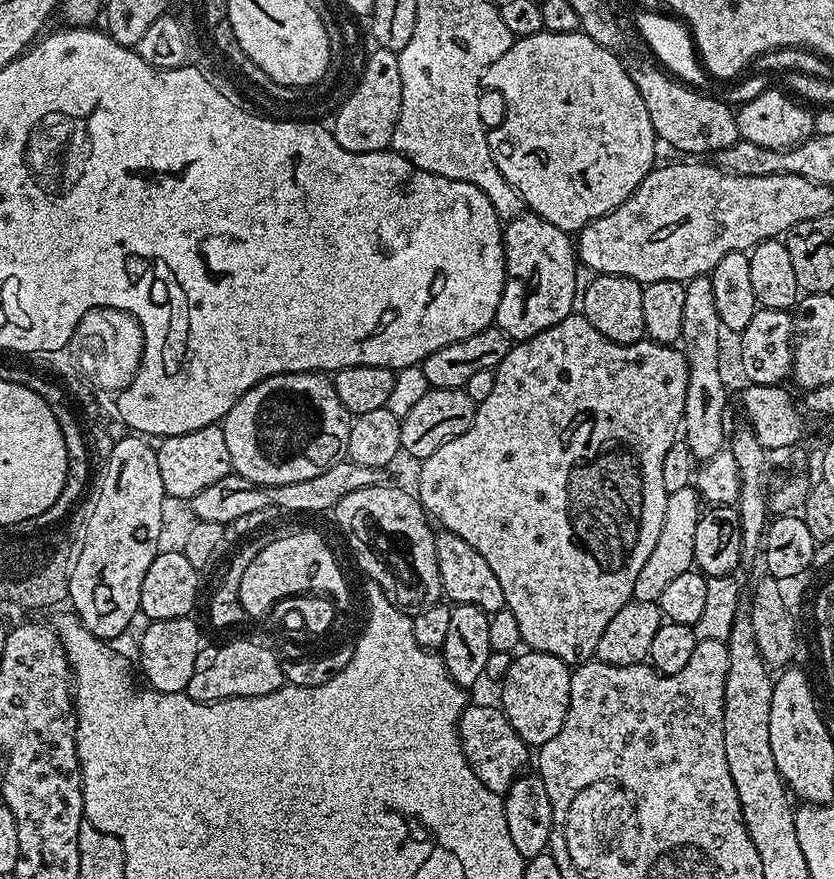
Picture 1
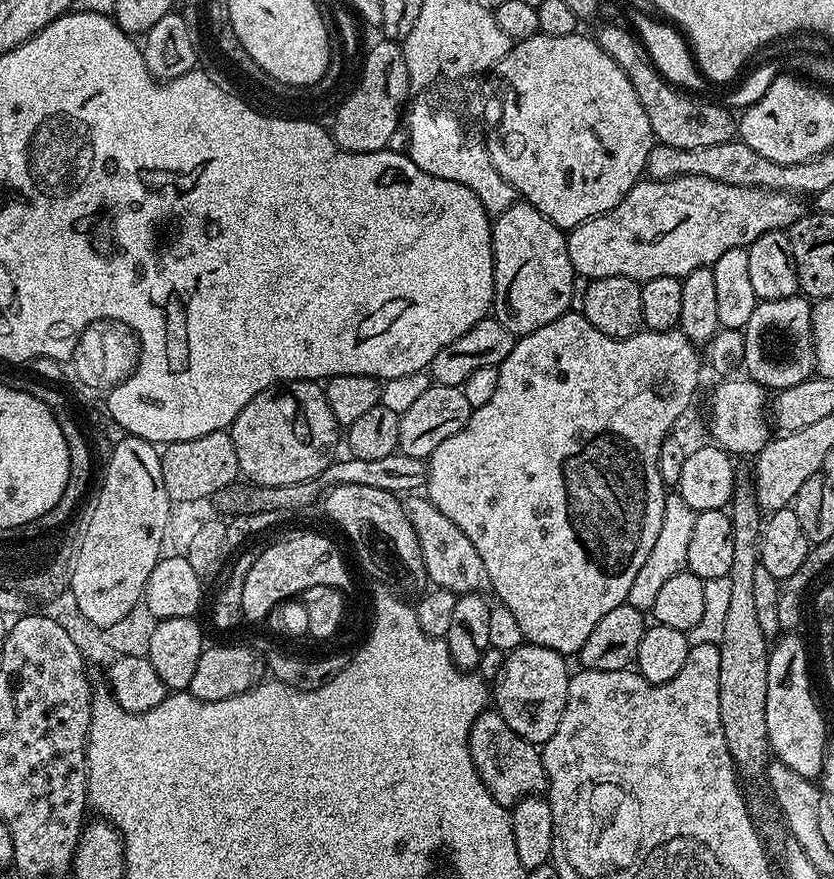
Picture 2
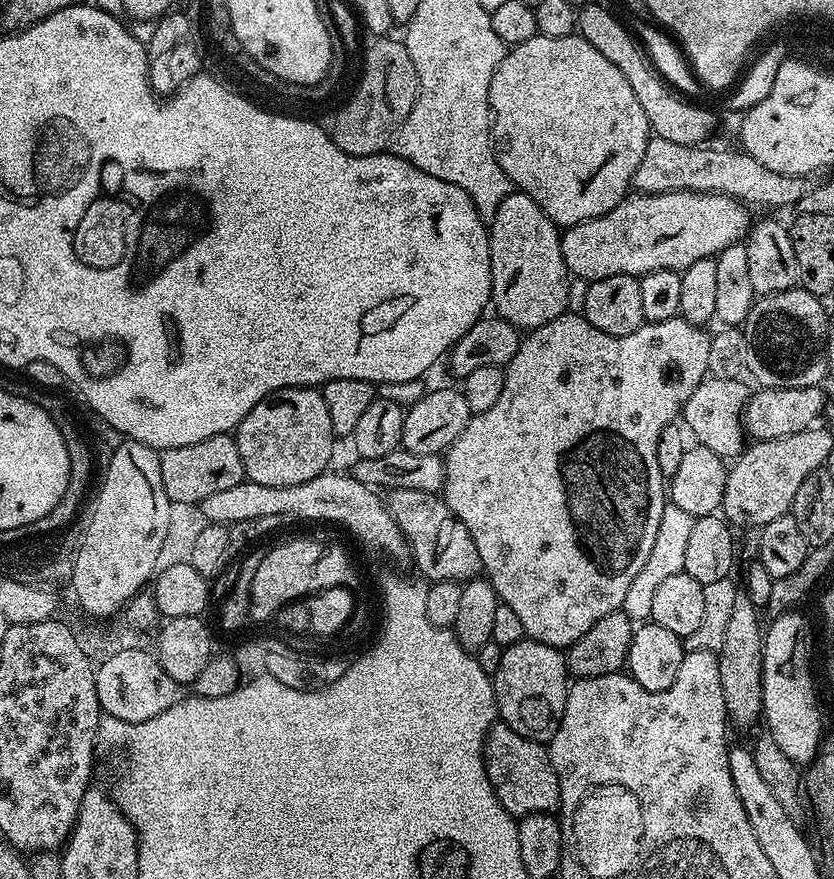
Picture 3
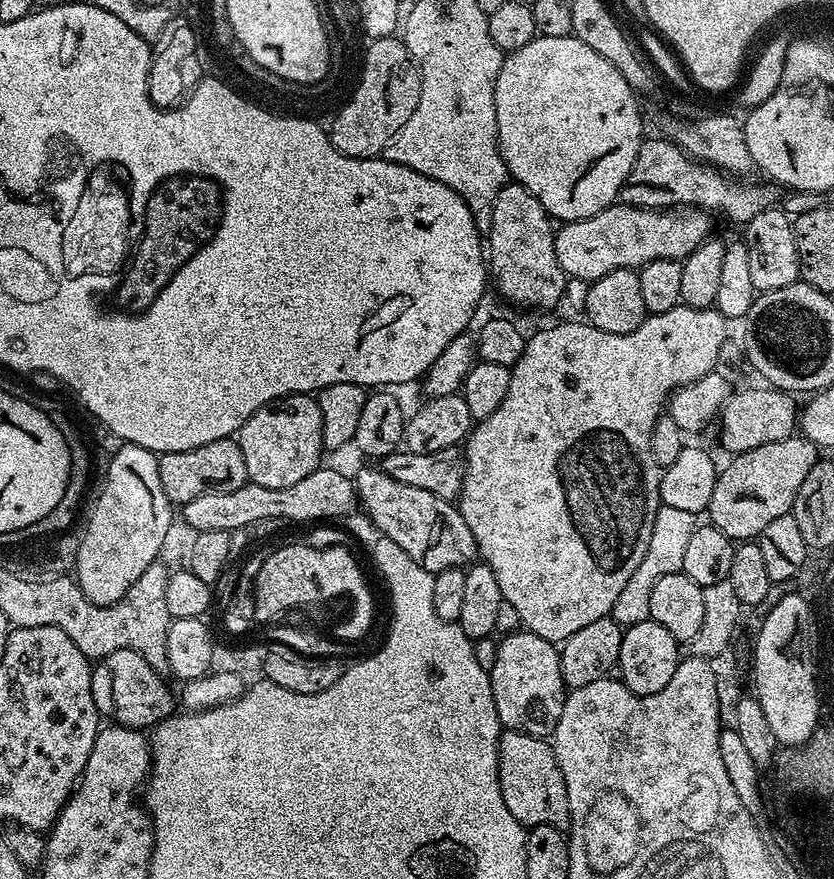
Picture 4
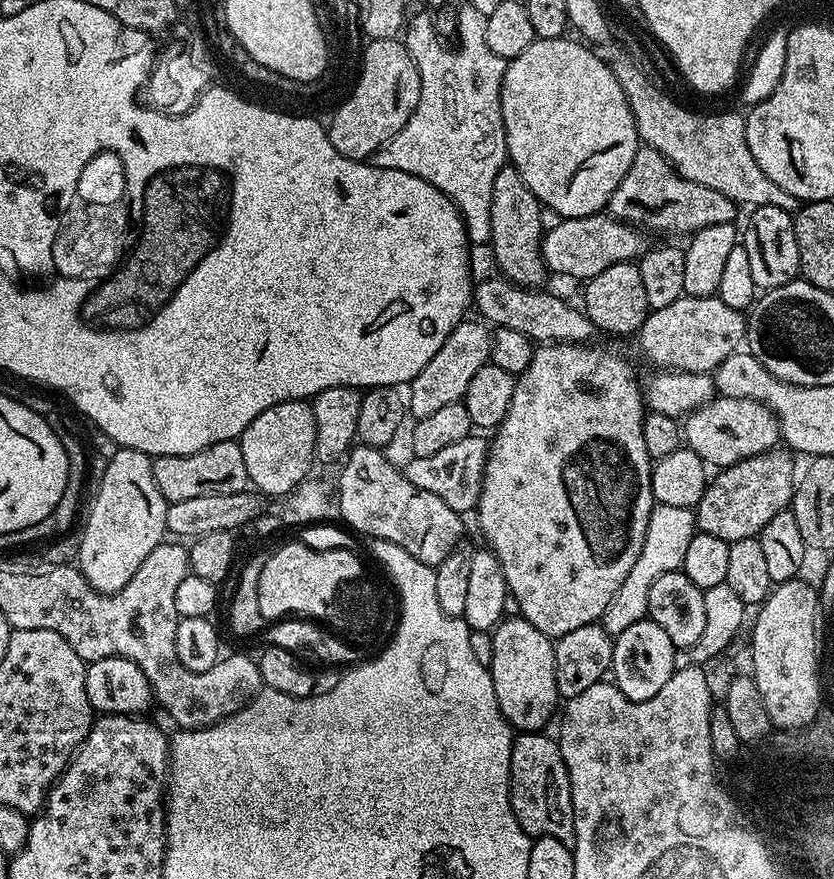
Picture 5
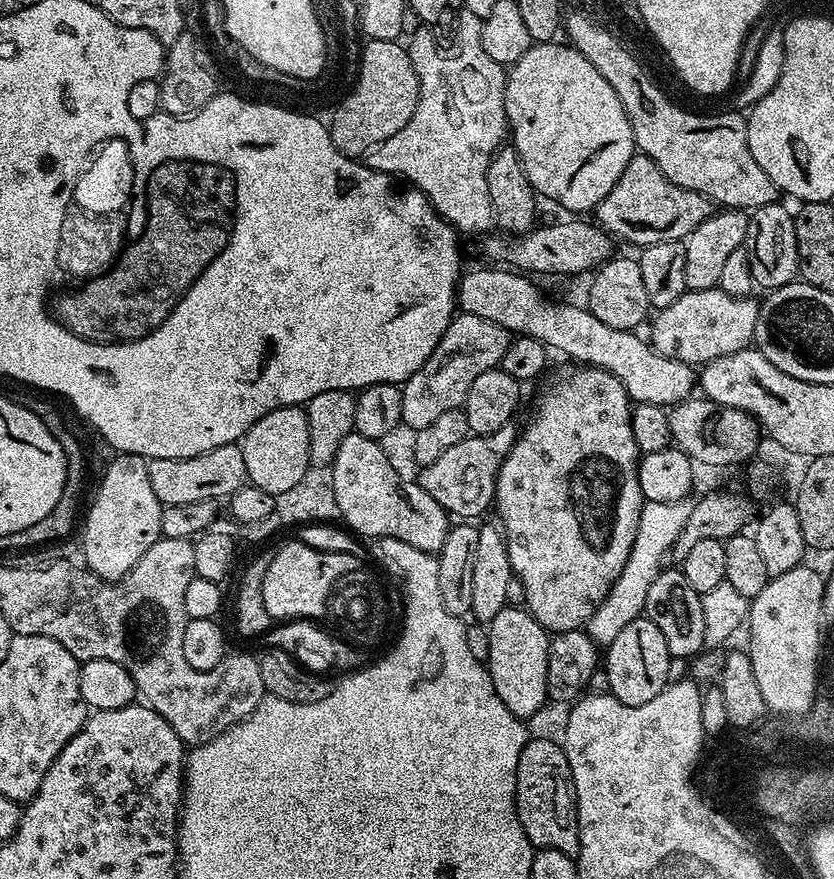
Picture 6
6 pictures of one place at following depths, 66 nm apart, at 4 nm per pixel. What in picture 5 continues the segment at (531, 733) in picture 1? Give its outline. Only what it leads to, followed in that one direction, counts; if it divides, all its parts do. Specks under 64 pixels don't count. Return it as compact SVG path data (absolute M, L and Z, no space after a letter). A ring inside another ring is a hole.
M509 615L500 621L491 631L492 641L494 642L494 658L492 659L491 673L494 682L494 694L498 694L498 706L502 714L512 725L513 729L521 733L540 732L548 724L548 719L552 715L557 715L558 704L561 699L558 694L558 682L554 678L554 650L555 643L538 626L534 626L523 616Z

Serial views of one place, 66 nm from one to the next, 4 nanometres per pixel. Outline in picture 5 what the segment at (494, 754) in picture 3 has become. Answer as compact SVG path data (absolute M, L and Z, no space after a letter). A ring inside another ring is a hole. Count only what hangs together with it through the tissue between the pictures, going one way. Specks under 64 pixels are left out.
M526 732L513 739L510 786L514 818L518 818L526 835L533 838L549 836L565 842L574 840L574 797L570 774L564 765L560 745L555 739L547 740L540 732Z

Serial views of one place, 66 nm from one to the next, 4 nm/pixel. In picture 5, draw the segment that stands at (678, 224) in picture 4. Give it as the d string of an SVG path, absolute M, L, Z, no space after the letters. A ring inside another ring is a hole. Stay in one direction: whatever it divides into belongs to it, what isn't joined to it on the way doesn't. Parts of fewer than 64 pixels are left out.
M597 214L582 218L561 219L545 231L540 242L540 255L544 257L544 267L549 273L569 276L572 280L586 282L602 270L618 262L636 262L648 251L649 241L644 241L641 229L615 220L611 214Z

